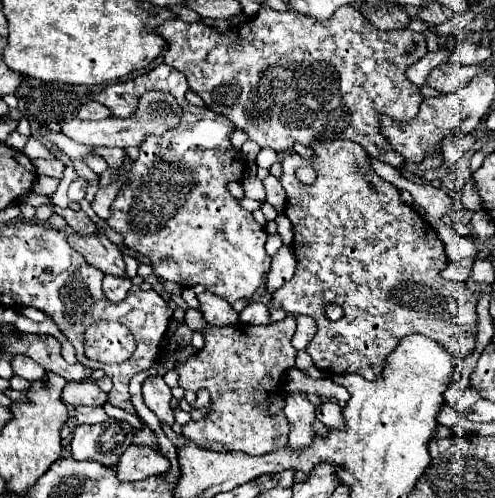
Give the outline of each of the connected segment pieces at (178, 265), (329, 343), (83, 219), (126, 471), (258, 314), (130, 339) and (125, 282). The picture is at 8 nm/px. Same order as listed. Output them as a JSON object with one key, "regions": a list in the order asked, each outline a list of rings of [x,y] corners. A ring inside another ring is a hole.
{"regions":[[[[164,63],[132,81],[112,83],[104,87],[98,95],[94,95],[94,101],[108,107],[112,117],[126,119],[136,113],[138,99],[146,91],[168,91],[170,95],[174,95],[178,105],[182,107],[180,125],[162,135],[144,137],[140,155],[136,161],[132,161],[128,181],[118,191],[112,203],[112,217],[106,223],[124,235],[126,247],[152,259],[156,277],[180,283],[184,287],[200,283],[206,287],[206,291],[226,299],[228,303],[252,297],[258,287],[262,287],[266,271],[270,269],[270,257],[264,251],[268,235],[264,227],[254,221],[252,213],[242,209],[242,205],[228,193],[228,183],[242,181],[246,175],[246,161],[242,157],[242,151],[232,147],[230,143],[236,127],[230,123],[230,119],[210,111],[208,107],[190,105],[184,99],[184,93],[188,91],[186,77]]],[[[334,139],[312,143],[310,149],[314,151],[312,159],[290,153],[282,161],[280,183],[286,191],[284,213],[294,225],[292,247],[296,257],[296,271],[294,277],[272,295],[272,303],[294,317],[310,315],[316,321],[318,335],[314,335],[306,351],[320,371],[330,375],[356,373],[368,381],[376,381],[382,377],[386,357],[394,351],[394,347],[406,335],[420,333],[434,339],[454,357],[454,373],[450,383],[458,381],[466,357],[476,349],[478,295],[470,291],[466,283],[454,283],[440,277],[440,271],[448,265],[444,243],[422,215],[402,203],[400,191],[372,171],[362,147],[350,141]],[[300,165],[314,167],[314,185],[308,187],[294,179],[294,169]],[[326,303],[340,305],[344,309],[344,317],[340,321],[328,321],[324,317]]],[[[54,207],[54,212],[58,215],[62,215],[66,219],[66,223],[80,235],[94,235],[96,231],[96,225],[92,223],[92,219],[84,213],[84,211],[72,211],[70,208]]],[[[132,443],[122,459],[118,461],[118,479],[122,481],[138,481],[150,475],[162,475],[170,469],[170,461],[158,455],[152,447]]],[[[250,301],[244,311],[240,313],[240,321],[248,323],[248,325],[268,325],[270,323],[270,313],[268,307],[262,303],[254,303]]],[[[98,321],[84,331],[84,353],[100,363],[122,363],[132,357],[136,339],[122,323]]],[[[106,275],[102,281],[102,289],[112,303],[122,301],[128,295],[130,287],[132,287],[130,279],[122,279],[122,277],[114,277],[114,275]]]]}

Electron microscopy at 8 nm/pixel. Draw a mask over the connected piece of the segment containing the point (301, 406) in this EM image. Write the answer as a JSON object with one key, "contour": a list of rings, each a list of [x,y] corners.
{"contour":[[[288,393],[286,397],[286,417],[290,423],[290,451],[302,451],[312,445],[314,429],[312,423],[316,419],[314,405],[300,393]]]}

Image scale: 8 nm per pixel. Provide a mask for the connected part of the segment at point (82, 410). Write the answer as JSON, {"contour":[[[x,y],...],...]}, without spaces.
{"contour":[[[78,407],[76,409],[76,421],[94,425],[94,423],[104,423],[108,415],[104,413],[104,407]]]}

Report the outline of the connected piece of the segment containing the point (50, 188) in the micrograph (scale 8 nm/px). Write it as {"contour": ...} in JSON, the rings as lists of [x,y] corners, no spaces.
{"contour":[[[39,175],[34,183],[32,192],[52,197],[59,184],[59,180],[45,175]]]}

